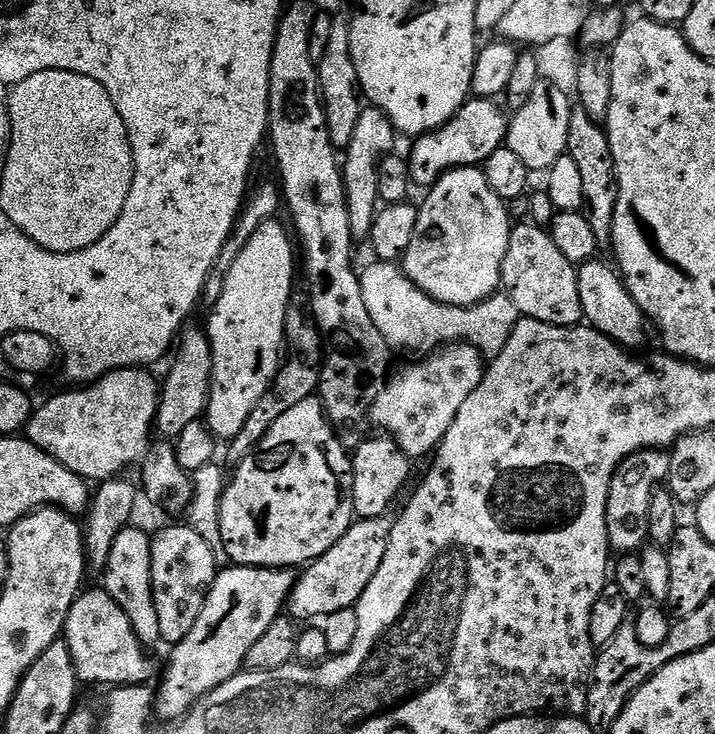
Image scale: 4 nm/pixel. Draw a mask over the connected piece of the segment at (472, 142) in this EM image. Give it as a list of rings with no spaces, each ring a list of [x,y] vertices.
[[[469,98],[449,124],[434,132],[415,137],[412,152],[407,153],[412,183],[417,189],[427,190],[454,168],[483,165],[494,150],[505,147],[508,139],[509,113],[499,108],[492,98]]]

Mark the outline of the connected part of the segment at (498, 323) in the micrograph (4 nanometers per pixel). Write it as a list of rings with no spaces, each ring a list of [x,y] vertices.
[[[372,262],[368,269],[359,273],[360,285],[362,286],[362,299],[366,302],[366,310],[370,310],[370,318],[374,318],[374,326],[382,334],[382,338],[388,340],[393,349],[405,348],[408,352],[420,352],[416,354],[428,354],[441,346],[449,344],[473,344],[480,349],[485,357],[495,358],[510,342],[510,334],[514,326],[522,319],[518,306],[506,294],[497,294],[483,300],[480,304],[471,304],[469,308],[462,306],[450,306],[430,298],[405,274],[403,267],[396,262]]]

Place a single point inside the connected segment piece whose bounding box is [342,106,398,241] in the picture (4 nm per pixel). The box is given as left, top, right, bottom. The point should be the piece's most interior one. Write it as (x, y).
(375, 136)

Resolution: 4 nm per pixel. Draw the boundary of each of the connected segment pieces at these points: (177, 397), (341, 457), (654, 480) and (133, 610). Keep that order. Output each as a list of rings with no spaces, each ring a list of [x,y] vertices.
[[[185,327],[181,331],[171,357],[173,360],[168,368],[168,377],[162,380],[162,387],[158,392],[154,428],[164,438],[180,436],[186,426],[199,421],[205,415],[208,407],[208,394],[212,391],[212,343],[203,327],[192,327]]]
[[[319,399],[299,402],[278,418],[253,452],[235,465],[233,472],[236,473],[227,481],[220,504],[222,539],[233,565],[299,569],[320,560],[354,523],[352,458],[349,449],[336,437]]]
[[[644,448],[641,452],[627,456],[618,466],[610,482],[610,494],[606,498],[608,547],[613,553],[636,554],[649,543],[650,506],[658,489],[668,479],[671,457],[671,451]]]
[[[137,526],[123,528],[114,538],[114,546],[110,546],[110,558],[102,570],[102,587],[105,592],[122,606],[122,614],[130,618],[130,626],[134,626],[134,634],[140,643],[145,646],[161,643],[158,630],[158,613],[154,607],[154,590],[152,589],[152,563],[150,550],[152,549],[152,536],[144,533]]]

